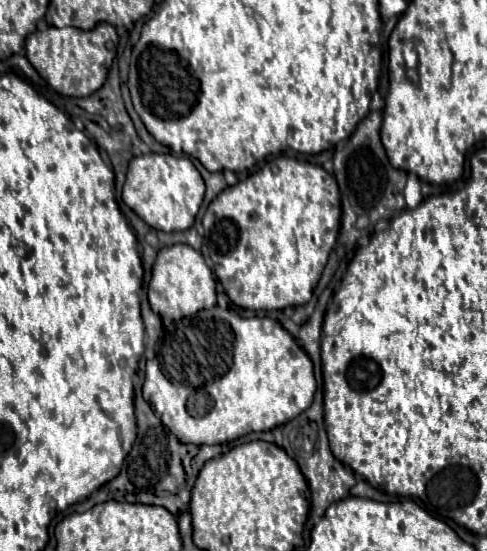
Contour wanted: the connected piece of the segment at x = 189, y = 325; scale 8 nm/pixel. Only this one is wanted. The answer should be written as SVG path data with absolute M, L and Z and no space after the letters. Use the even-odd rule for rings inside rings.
M213 306L211 310L201 310L195 316L183 318L179 322L165 322L165 330L163 336L157 342L155 348L155 358L147 362L145 370L145 384L143 384L143 398L151 404L151 408L161 416L163 424L181 440L181 442L191 442L197 446L203 444L223 444L223 442L231 442L237 440L249 432L265 432L265 430L273 430L285 422L289 422L291 418L299 416L303 410L307 410L313 402L313 394L315 394L315 378L313 378L313 362L311 358L305 354L305 350L301 346L297 346L297 342L293 340L293 336L277 322L271 318L241 318L239 314L235 314L233 310L221 310L219 306Z

